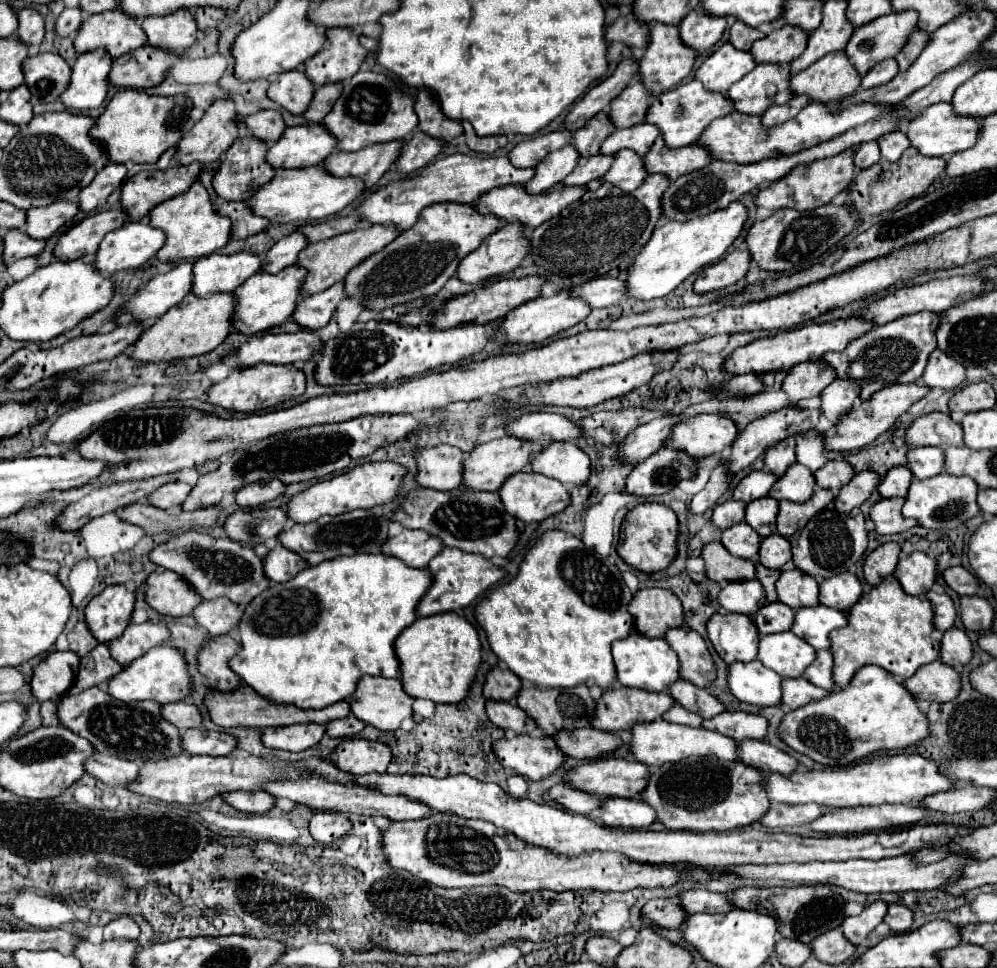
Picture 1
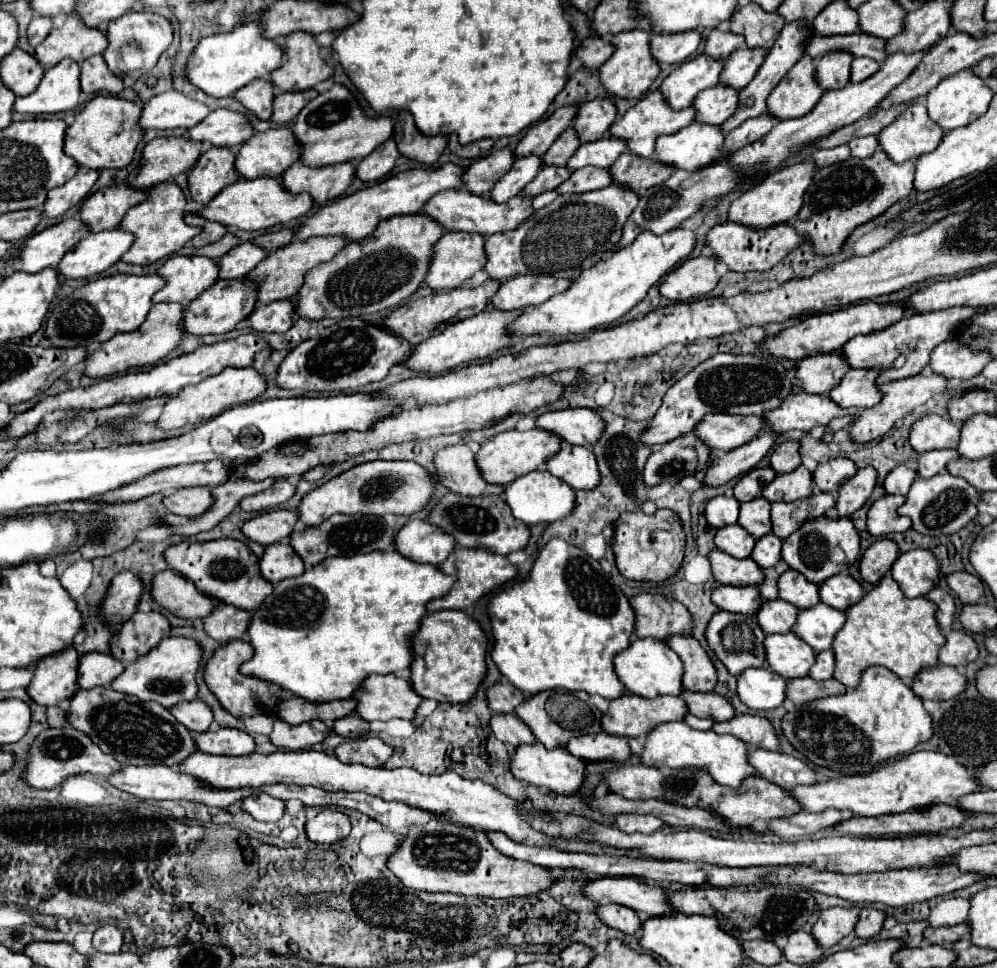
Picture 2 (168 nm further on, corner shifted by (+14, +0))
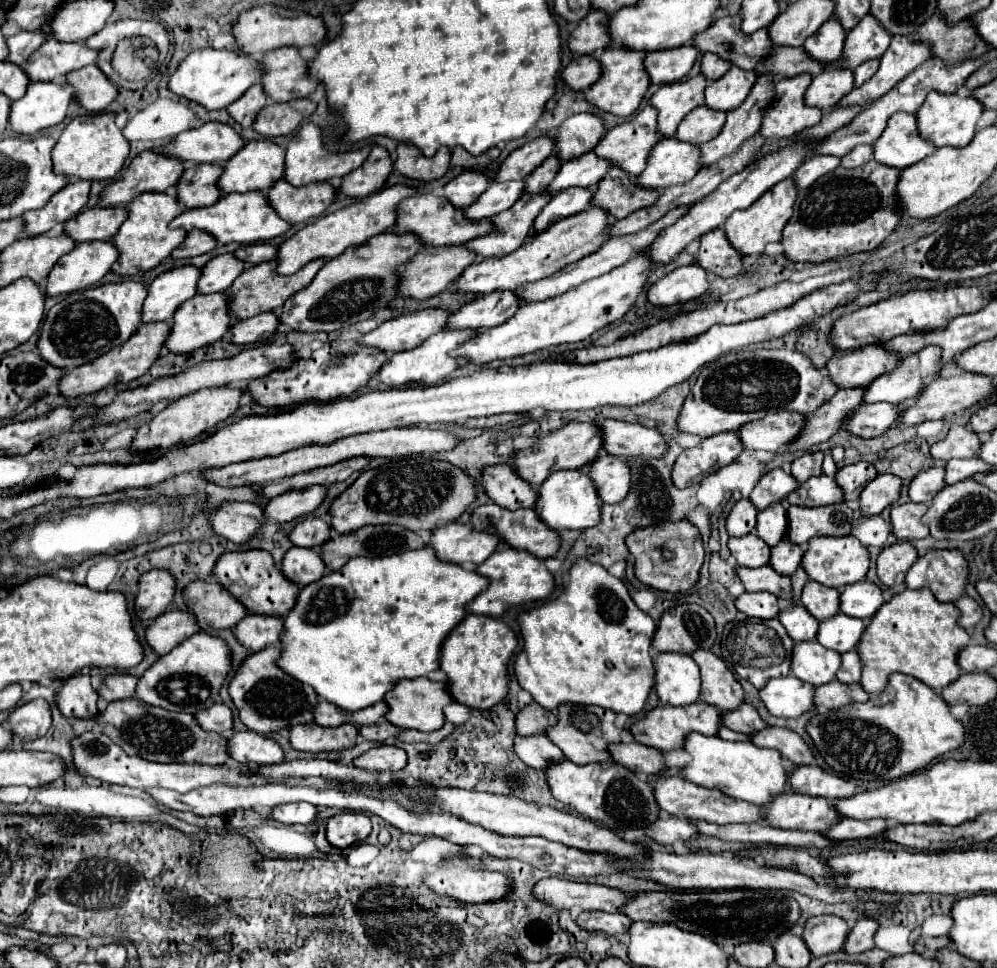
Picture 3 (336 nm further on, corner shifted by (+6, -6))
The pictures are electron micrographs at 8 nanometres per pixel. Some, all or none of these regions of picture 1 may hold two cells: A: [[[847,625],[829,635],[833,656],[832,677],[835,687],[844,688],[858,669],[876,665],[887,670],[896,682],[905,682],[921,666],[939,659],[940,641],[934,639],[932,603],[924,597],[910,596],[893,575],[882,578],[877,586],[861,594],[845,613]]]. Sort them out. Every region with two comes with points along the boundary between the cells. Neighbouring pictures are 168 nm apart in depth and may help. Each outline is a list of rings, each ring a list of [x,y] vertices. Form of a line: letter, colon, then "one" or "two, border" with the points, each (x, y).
A: one

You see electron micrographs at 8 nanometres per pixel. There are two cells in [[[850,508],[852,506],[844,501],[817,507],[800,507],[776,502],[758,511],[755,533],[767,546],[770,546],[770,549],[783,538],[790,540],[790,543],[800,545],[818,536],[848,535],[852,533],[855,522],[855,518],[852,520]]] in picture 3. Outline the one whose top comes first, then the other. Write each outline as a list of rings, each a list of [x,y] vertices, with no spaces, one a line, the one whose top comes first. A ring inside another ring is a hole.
[[[842,501],[827,506],[800,507],[786,505],[788,528],[785,538],[790,543],[808,543],[818,536],[848,535],[852,533],[852,506]]]
[[[782,502],[770,504],[758,511],[755,533],[770,549],[785,538],[788,528],[787,507]]]

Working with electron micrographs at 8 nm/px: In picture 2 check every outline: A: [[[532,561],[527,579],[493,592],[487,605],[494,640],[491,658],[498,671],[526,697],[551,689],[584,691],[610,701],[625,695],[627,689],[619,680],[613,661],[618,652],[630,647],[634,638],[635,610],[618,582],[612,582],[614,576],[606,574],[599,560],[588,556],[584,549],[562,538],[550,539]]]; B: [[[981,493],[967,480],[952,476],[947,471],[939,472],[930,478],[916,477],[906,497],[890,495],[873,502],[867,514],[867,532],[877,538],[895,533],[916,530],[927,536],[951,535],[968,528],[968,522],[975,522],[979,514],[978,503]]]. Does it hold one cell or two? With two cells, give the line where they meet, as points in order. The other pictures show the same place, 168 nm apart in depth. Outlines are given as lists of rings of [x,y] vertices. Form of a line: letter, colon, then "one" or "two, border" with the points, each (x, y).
A: one
B: two, border (905, 497), (897, 511), (909, 519), (911, 528)

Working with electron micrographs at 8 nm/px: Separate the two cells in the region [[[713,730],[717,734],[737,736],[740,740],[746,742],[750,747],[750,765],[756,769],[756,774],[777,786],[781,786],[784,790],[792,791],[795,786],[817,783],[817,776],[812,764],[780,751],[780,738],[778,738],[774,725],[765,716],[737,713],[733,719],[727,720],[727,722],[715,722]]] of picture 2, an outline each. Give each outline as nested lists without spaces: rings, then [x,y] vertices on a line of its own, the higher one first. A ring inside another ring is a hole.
[[[737,713],[733,719],[727,720],[727,722],[715,722],[713,730],[717,732],[717,734],[737,736],[740,740],[746,742],[750,749],[764,749],[769,751],[781,750],[780,738],[778,738],[776,729],[765,716]]]
[[[750,749],[749,761],[761,778],[792,791],[795,786],[814,785],[817,776],[812,764],[781,751]]]

